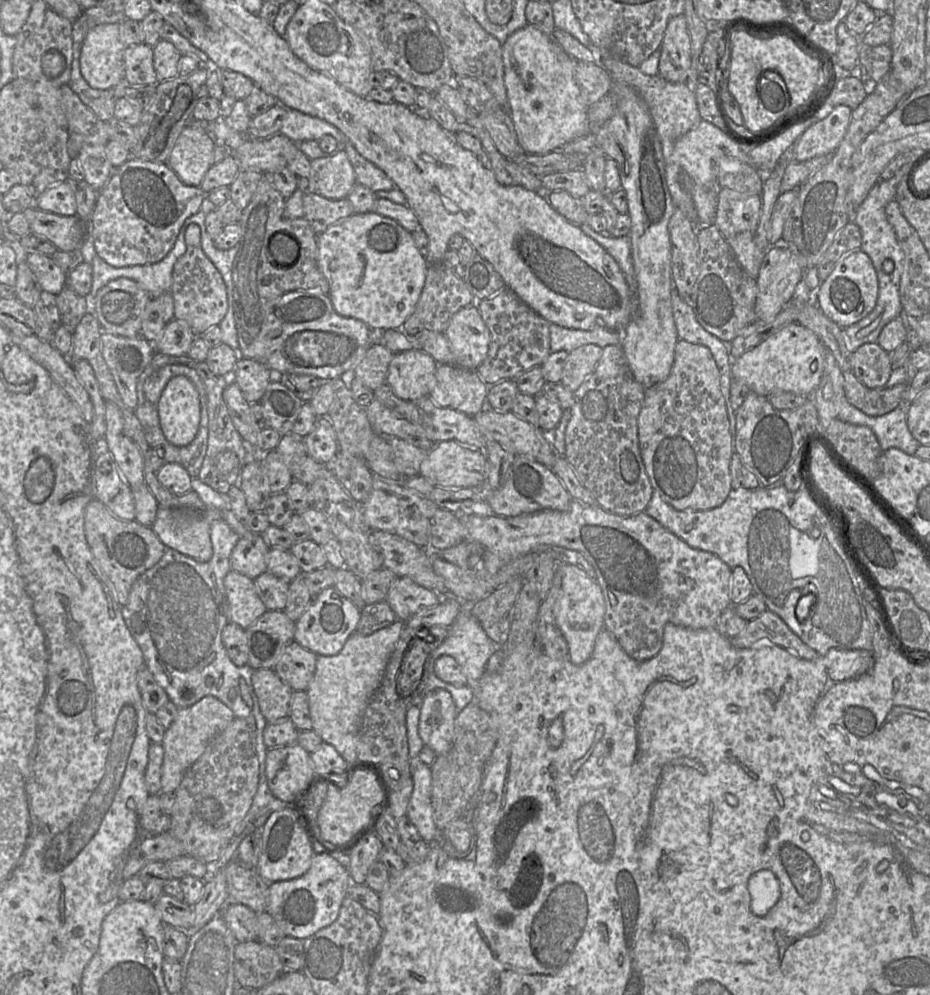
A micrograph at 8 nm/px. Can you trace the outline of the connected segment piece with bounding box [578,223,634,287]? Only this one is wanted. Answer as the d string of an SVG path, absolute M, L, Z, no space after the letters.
M587 224L578 225L582 231L599 243L618 263L627 282L632 287L633 262L631 256L631 240L629 236L613 237L592 230Z

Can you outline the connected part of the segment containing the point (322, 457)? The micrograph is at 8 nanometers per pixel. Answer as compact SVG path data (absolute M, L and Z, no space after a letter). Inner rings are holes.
M327 416L318 417L313 430L303 441L306 454L323 464L331 465L338 455L337 435Z

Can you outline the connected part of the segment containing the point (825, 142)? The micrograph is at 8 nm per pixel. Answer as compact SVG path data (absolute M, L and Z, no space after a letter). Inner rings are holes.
M845 105L835 106L826 117L804 131L793 148L780 157L779 165L833 154L847 132L852 111Z

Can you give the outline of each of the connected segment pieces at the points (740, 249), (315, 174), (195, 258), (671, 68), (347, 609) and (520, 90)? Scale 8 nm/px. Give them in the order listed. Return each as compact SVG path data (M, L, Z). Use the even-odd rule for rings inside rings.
M752 231L740 233L728 243L739 265L748 275L756 278L769 248L759 247Z
M343 150L311 160L310 170L316 193L327 199L346 199L357 184L354 169Z
M184 224L180 233L183 234L187 250L173 267L170 293L174 300L174 316L184 320L195 336L201 336L209 328L218 326L227 314L227 287L222 275L201 248L199 226Z
M684 14L673 17L659 48L657 75L671 83L685 83L691 69L691 37Z
M334 587L322 590L295 622L293 641L316 655L333 656L338 654L348 638L356 632L360 611L349 599Z
M531 24L513 32L502 43L507 113L526 153L542 154L561 148L589 130L589 104L574 76L576 59Z

